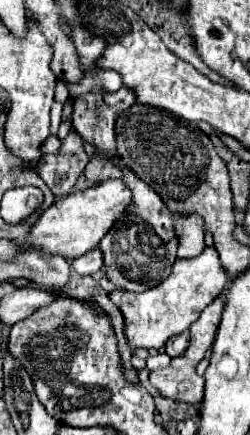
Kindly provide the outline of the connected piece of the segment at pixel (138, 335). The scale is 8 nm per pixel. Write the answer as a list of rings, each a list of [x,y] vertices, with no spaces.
[[[206,248],[198,258],[176,260],[172,274],[152,290],[140,294],[128,290],[110,292],[110,300],[120,308],[124,316],[124,336],[130,350],[162,348],[168,338],[188,330],[196,318],[200,318],[204,306],[208,306],[224,290],[226,282],[228,278],[220,266],[218,252],[214,248]]]

